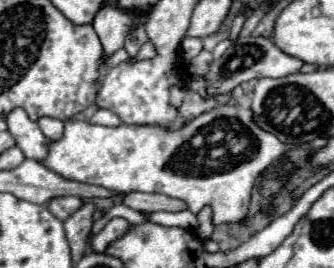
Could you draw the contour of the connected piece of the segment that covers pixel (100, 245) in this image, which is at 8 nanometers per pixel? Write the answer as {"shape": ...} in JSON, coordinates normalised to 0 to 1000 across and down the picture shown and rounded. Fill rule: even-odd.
{"shape":[[[335,813],[281,888],[275,888],[275,925],[281,940],[311,940],[341,896],[365,888],[383,866],[389,836],[371,813]]]}

